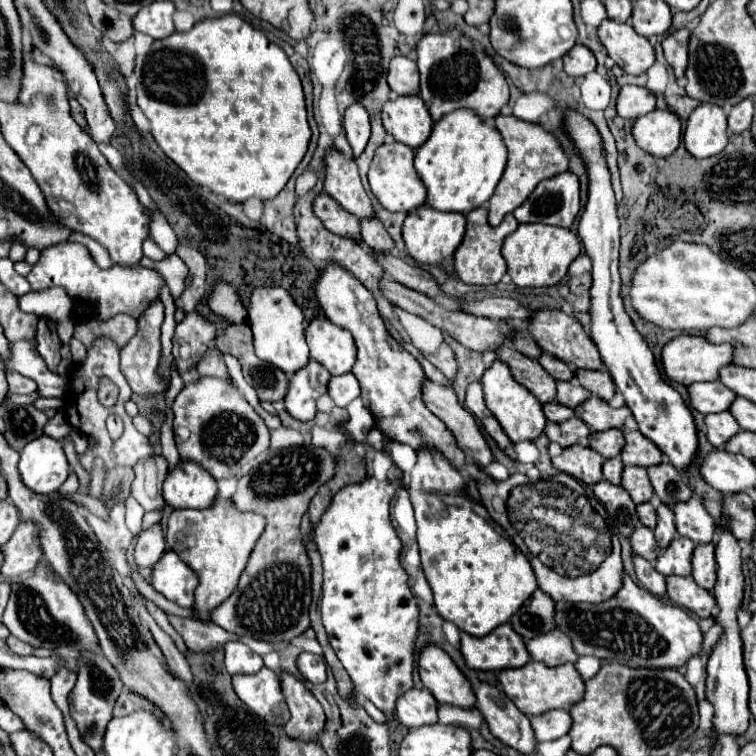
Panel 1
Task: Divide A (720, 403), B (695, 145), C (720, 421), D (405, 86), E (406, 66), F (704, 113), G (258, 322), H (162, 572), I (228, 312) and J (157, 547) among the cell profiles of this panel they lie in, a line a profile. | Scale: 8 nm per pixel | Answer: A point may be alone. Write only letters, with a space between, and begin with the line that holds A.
A
B F
C
D E
G
H
I
J

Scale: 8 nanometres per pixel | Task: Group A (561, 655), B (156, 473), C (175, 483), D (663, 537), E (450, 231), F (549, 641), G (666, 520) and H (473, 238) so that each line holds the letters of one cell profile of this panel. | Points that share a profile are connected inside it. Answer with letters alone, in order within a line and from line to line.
A F
B
C
D G
E
H

